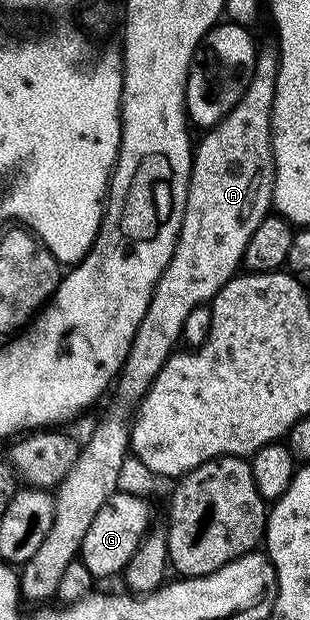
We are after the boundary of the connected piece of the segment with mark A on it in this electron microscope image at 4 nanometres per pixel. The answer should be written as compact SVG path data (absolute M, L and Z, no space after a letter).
M277 47L258 48L258 56L254 59L254 73L234 109L219 123L205 133L202 141L197 141L192 152L190 162L190 185L186 195L186 209L182 219L182 229L178 232L178 241L174 247L172 258L166 269L154 283L154 293L148 302L148 310L136 330L126 355L126 363L116 377L113 385L114 401L106 408L102 421L95 426L87 438L86 444L81 445L78 461L62 483L56 489L54 501L54 525L48 530L48 538L40 542L40 550L31 560L26 561L20 568L20 588L30 600L46 602L50 595L62 584L70 563L79 559L82 551L84 536L96 518L100 506L115 492L119 491L118 479L122 476L122 467L126 464L126 456L130 452L130 426L136 411L136 405L145 395L150 384L158 376L158 371L171 359L175 351L174 343L186 324L186 319L194 312L197 304L213 301L214 296L223 288L230 277L239 271L242 255L248 246L248 238L266 219L274 203L274 141L272 139L272 125L274 122L274 99L276 98L276 82L278 81L278 66L280 52Z

